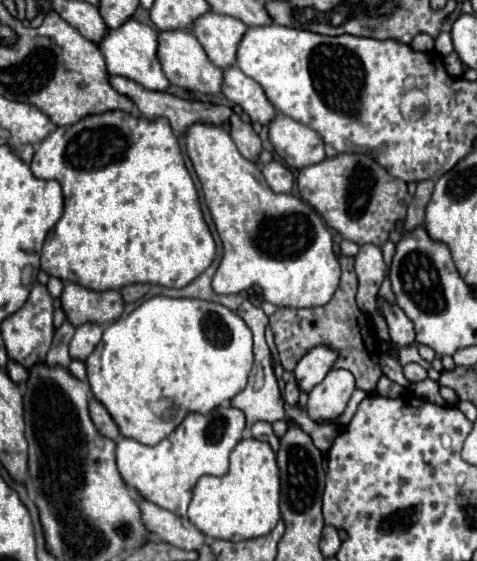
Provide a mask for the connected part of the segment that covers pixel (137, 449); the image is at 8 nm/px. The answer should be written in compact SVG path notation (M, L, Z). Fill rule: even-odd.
M222 404L206 416L188 414L184 422L156 446L142 446L136 440L122 438L116 446L118 472L124 484L134 488L140 498L178 516L186 516L192 488L198 478L206 474L224 476L228 472L228 456L232 448L242 440L244 424L246 418L240 410Z

